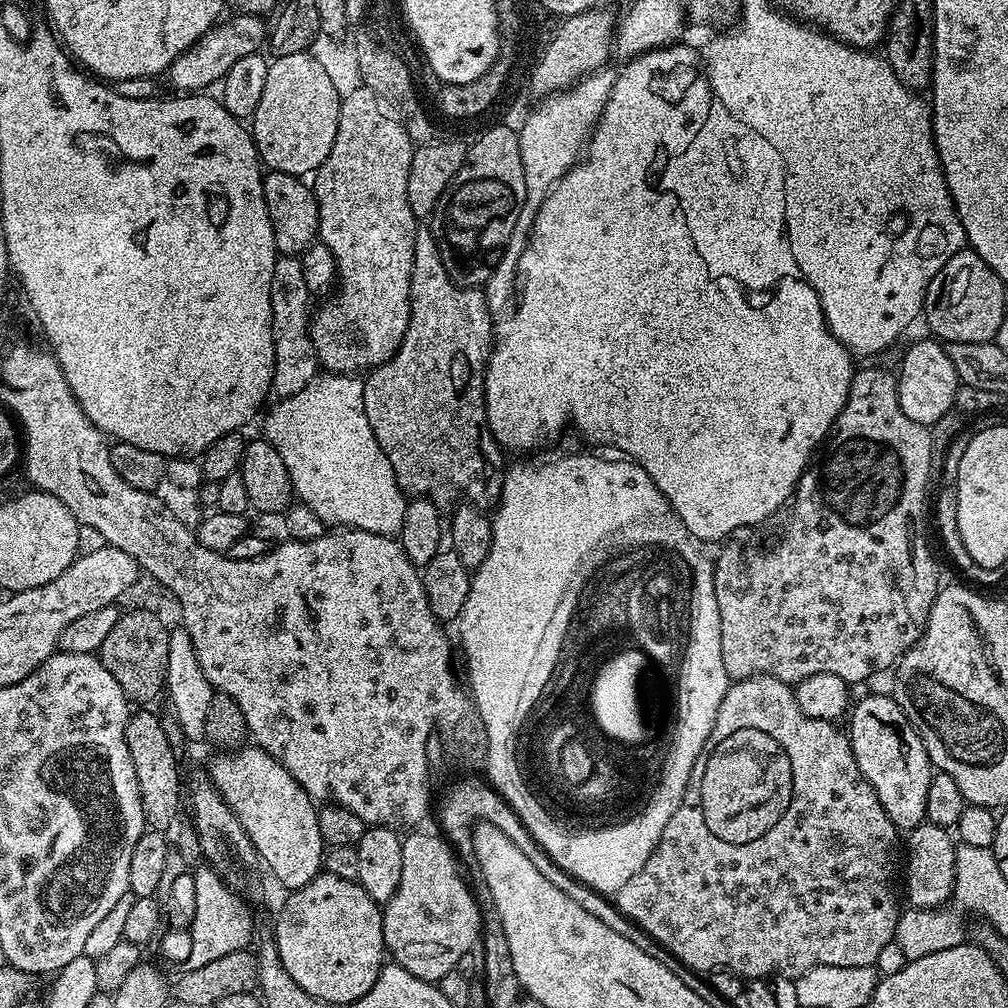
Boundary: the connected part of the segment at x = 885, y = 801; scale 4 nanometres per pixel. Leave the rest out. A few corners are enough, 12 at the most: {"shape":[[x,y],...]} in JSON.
{"shape":[[891,695],[851,709],[852,753],[898,830],[925,823],[934,771]]}

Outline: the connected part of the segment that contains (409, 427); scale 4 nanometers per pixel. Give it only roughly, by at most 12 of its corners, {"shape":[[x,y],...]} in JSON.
{"shape":[[417,227],[410,322],[364,380],[405,497],[504,488],[490,301]]}

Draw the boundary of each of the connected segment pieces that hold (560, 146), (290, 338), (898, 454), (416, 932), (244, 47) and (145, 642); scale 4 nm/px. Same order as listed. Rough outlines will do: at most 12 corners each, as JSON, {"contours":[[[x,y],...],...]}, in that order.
{"contours":[[[593,72],[581,88],[526,121],[534,162],[527,208],[514,222],[525,239],[549,189],[581,159],[612,93]],[[277,255],[270,286],[277,397],[298,394],[320,359],[308,333],[300,256]],[[859,369],[787,539],[715,561],[738,680],[920,643],[929,425]],[[444,836],[403,837],[382,908],[395,964],[438,982],[481,939]],[[259,15],[217,22],[168,68],[180,94],[208,90],[266,44]],[[134,607],[98,653],[129,701],[165,691],[168,633]]]}

